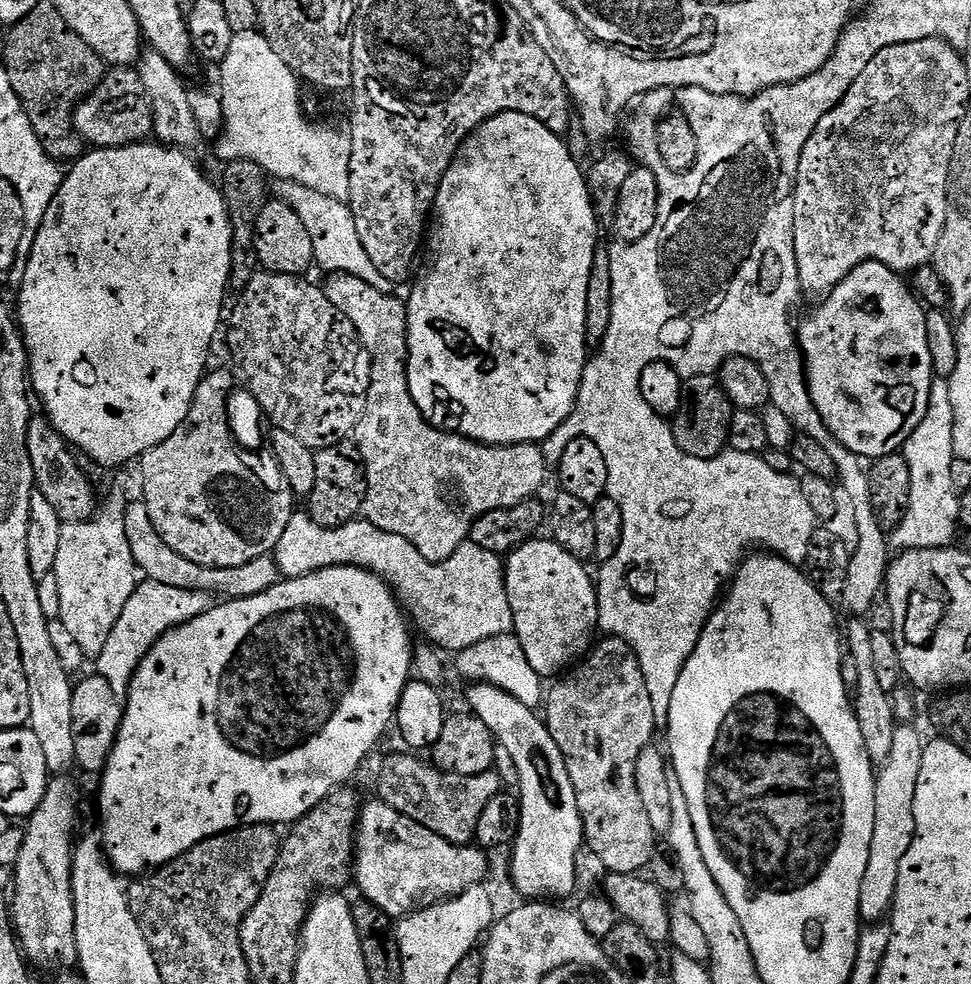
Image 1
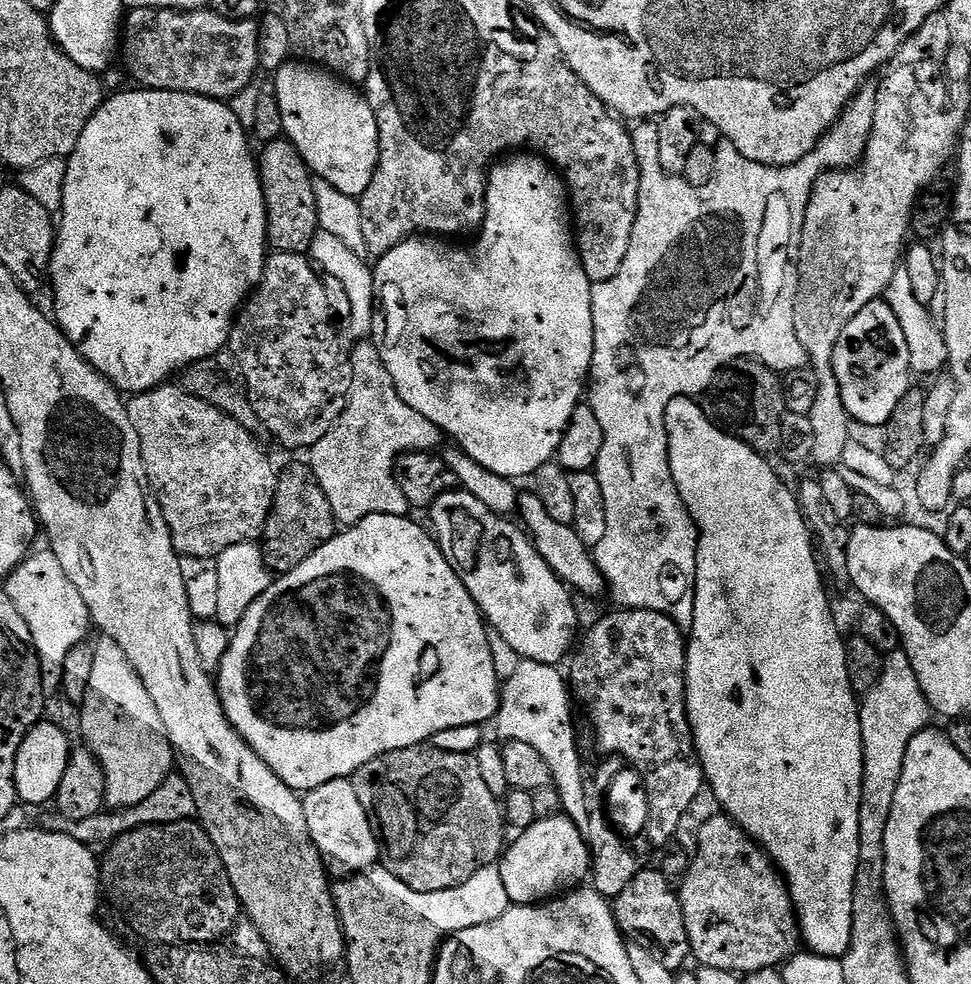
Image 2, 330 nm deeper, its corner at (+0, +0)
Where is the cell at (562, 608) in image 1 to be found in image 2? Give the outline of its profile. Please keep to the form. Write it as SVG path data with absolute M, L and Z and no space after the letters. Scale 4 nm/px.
M463 490L443 492L432 503L430 515L438 547L474 598L487 627L502 634L521 660L559 665L560 659L573 651L576 604L568 585L550 570L525 529L515 528L511 519L491 512Z

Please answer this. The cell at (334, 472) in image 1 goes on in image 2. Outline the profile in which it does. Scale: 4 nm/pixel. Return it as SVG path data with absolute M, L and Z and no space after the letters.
M307 463L292 464L285 472L281 471L276 478L272 513L268 515L262 537L264 560L269 569L276 574L294 570L294 566L306 562L306 558L331 540L337 531L338 525L330 510L330 502Z

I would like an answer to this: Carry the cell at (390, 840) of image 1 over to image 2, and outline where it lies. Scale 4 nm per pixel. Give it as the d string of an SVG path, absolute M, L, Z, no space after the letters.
M351 779L326 782L326 786L318 786L307 792L303 802L306 826L325 861L332 863L333 860L348 874L367 872L377 867L382 856L380 838L372 817L362 802L358 802L358 794L354 794Z

